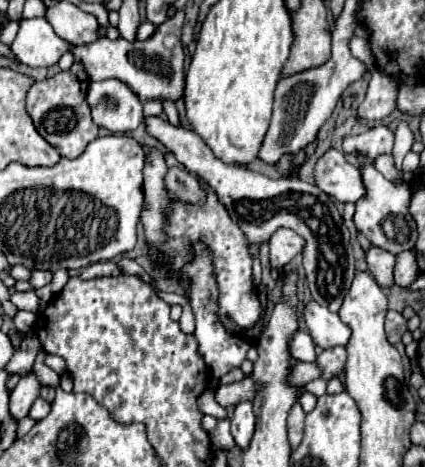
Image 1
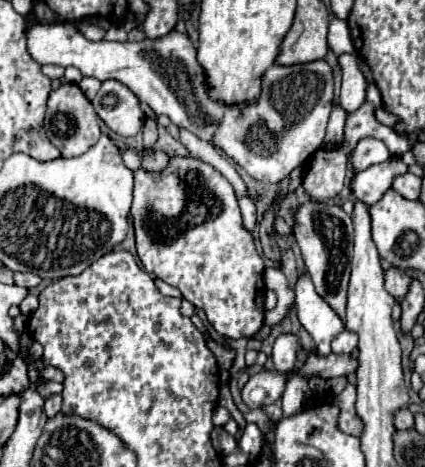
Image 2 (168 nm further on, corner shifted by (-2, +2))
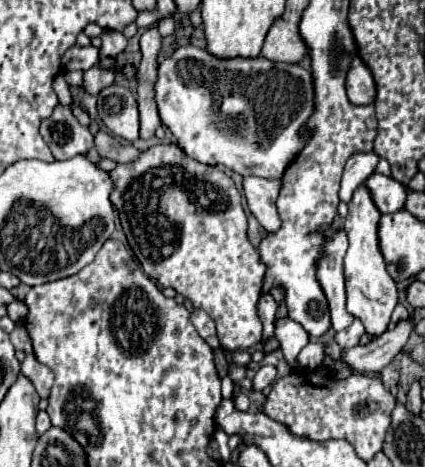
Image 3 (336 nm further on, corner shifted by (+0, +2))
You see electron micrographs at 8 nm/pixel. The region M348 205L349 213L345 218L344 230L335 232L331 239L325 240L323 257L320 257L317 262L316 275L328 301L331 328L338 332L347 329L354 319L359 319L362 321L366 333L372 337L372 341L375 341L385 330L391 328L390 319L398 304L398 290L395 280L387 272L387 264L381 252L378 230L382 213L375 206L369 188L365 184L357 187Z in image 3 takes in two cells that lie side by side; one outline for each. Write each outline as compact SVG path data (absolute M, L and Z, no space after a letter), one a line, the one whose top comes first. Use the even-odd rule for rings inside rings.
M361 184L355 192L353 192L353 198L351 202L348 203L348 215L345 218L344 230L348 240L348 249L344 256L344 274L345 274L345 295L347 296L347 302L345 306L347 311L362 321L365 327L366 333L372 337L372 341L379 338L385 330L391 328L390 319L398 304L398 290L395 280L387 272L387 264L385 258L383 258L383 253L381 252L379 244L379 223L382 217L379 208L375 206L375 201L369 188L365 184Z
M339 230L331 239L325 240L323 257L317 262L317 279L328 301L331 328L336 332L347 329L356 319L345 306L344 256L347 249L345 230Z

